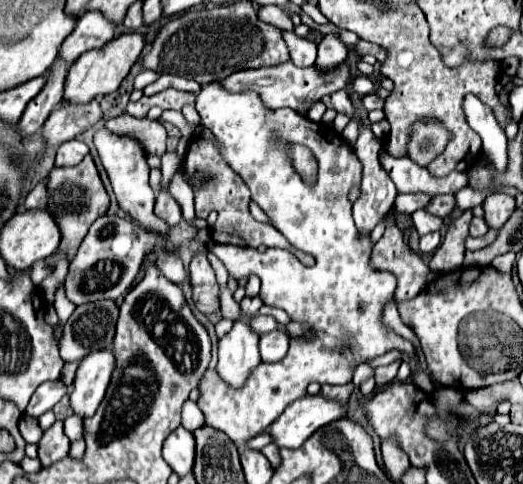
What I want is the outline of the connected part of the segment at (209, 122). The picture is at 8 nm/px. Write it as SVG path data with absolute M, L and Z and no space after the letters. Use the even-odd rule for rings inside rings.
M220 82L202 86L196 100L202 126L218 138L224 160L248 184L252 200L266 212L270 224L284 232L292 246L316 258L312 268L300 266L296 274L286 274L286 280L282 280L282 274L276 274L276 286L266 286L266 270L258 268L258 254L250 258L250 262L254 262L250 274L262 280L260 296L264 304L282 308L292 320L302 322L306 332L314 332L316 338L308 342L294 338L288 354L280 362L256 366L242 388L226 384L214 368L206 370L204 382L198 388L198 406L206 416L206 424L222 430L234 444L246 442L268 428L288 404L306 396L310 382L348 384L356 364L382 356L388 350L402 350L414 356L414 346L394 332L388 332L380 322L382 306L396 290L396 278L394 274L368 266L372 244L356 232L348 192L360 184L360 160L354 156L352 146L348 146L334 128L316 124L290 108L272 110L264 106L264 110L260 110L260 106L264 104L256 92L230 92ZM294 144L306 146L316 156L318 176L314 184L305 184L292 168L288 152Z

